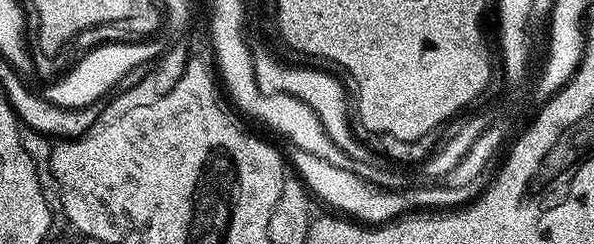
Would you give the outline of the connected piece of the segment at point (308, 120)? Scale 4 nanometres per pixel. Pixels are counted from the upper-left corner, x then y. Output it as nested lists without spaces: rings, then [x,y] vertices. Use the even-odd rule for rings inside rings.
[[[227,46],[227,50],[218,50],[213,54],[214,61],[217,63],[217,70],[227,70],[227,80],[231,82],[229,90],[235,90],[235,94],[239,94],[240,111],[245,112],[251,118],[256,118],[259,122],[264,122],[271,130],[276,130],[283,138],[288,138],[294,149],[304,150],[305,144],[317,144],[317,142],[327,142],[329,136],[325,132],[325,128],[321,124],[321,120],[317,120],[317,112],[313,112],[313,108],[309,108],[309,104],[305,104],[296,98],[286,96],[273,96],[272,98],[259,98],[259,94],[255,94],[255,88],[258,86],[257,80],[251,82],[251,74],[255,71],[253,68],[253,60],[251,59],[252,47]]]

